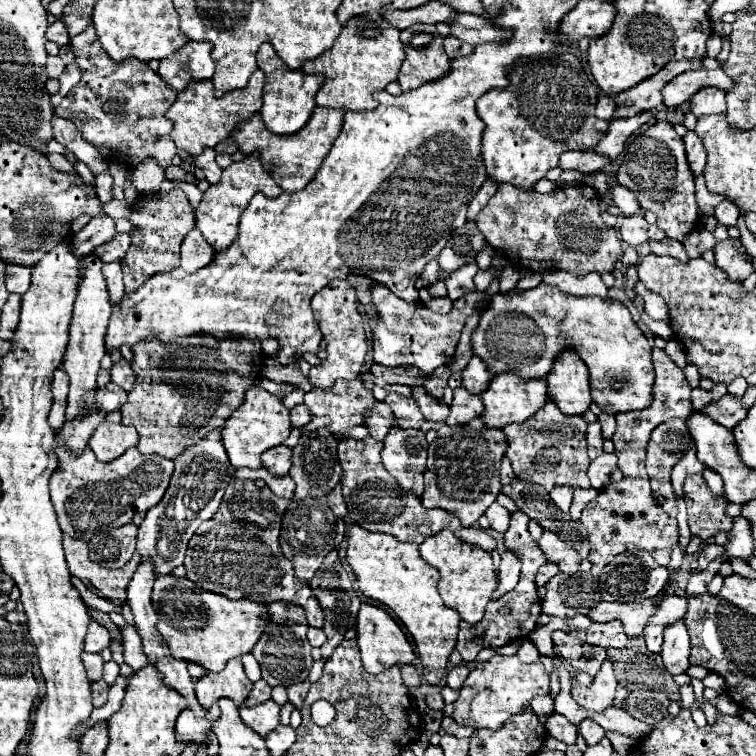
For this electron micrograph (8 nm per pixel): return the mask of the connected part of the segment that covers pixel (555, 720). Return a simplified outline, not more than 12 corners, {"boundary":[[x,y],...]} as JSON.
{"boundary":[[552,713],[544,723],[550,737],[576,745],[578,729],[566,717]]}

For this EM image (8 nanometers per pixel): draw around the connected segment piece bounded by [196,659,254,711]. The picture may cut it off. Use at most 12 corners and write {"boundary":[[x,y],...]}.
{"boundary":[[240,659],[196,683],[198,703],[208,711],[228,697],[242,707],[254,683]]}

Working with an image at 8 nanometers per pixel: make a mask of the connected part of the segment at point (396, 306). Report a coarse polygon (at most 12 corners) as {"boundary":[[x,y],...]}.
{"boundary":[[374,285],[374,361],[430,377],[452,359],[482,293],[448,315]]}

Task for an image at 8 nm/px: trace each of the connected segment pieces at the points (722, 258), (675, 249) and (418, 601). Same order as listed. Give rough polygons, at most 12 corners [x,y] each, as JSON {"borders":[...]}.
{"borders":[[[738,239],[718,241],[716,265],[730,279],[746,279],[754,267]],[[666,237],[648,241],[654,255],[670,255],[688,261],[680,241]],[[346,529],[364,597],[398,615],[438,685],[460,615],[416,543]]]}

